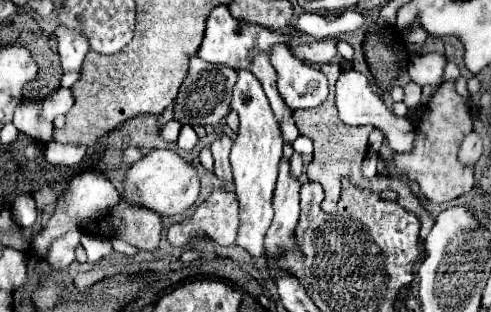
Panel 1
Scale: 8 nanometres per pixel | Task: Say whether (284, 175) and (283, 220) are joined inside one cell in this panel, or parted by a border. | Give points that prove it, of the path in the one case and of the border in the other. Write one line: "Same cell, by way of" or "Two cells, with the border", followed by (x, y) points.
Same cell, by way of (280, 207)

